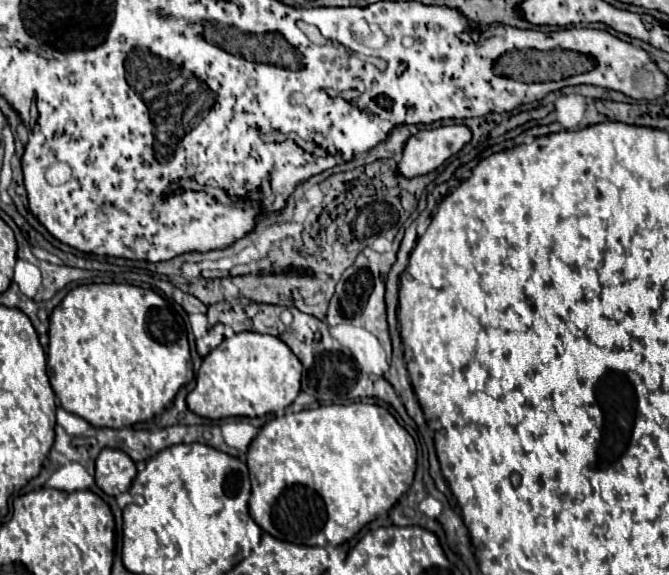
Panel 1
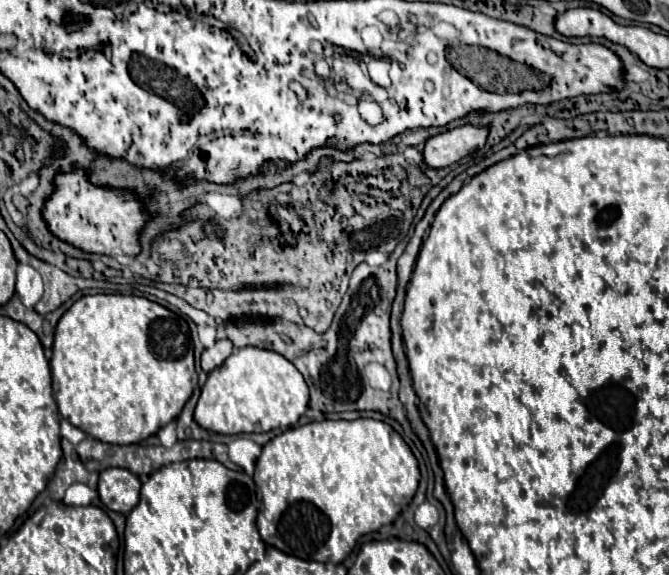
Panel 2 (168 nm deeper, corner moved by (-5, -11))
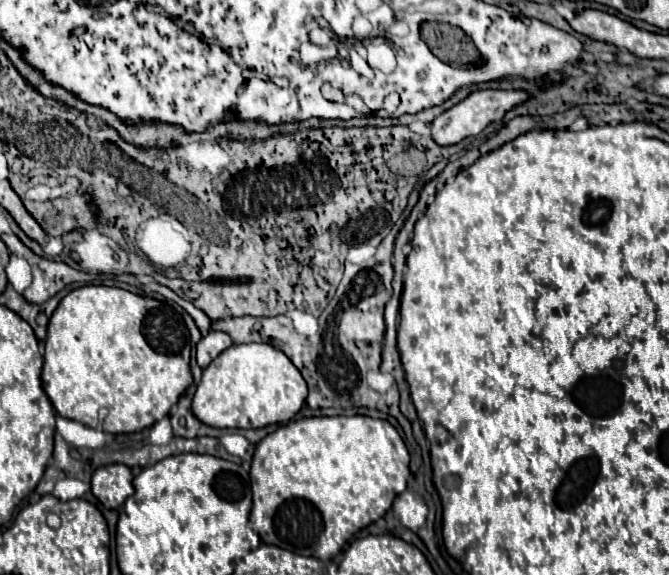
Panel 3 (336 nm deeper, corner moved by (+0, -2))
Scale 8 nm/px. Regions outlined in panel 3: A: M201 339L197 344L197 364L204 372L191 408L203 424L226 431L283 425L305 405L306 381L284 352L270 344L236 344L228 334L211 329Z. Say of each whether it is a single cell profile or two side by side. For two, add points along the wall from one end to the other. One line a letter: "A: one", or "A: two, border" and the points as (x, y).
A: two, border (233, 345), (226, 347), (203, 369)

